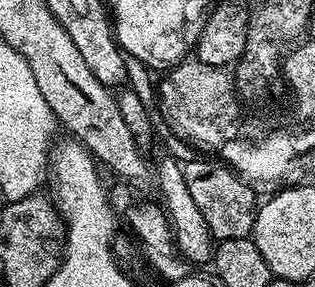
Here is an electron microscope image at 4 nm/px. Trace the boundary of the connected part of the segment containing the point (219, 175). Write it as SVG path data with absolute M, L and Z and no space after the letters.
M209 159L209 160L213 160L213 161L189 161L188 162L186 160L184 164L182 164L181 170L183 171L183 179L187 179L187 188L190 189L193 201L199 207L199 212L203 214L203 220L207 222L207 227L211 231L211 235L217 241L226 241L227 239L243 239L244 237L250 236L250 234L252 234L253 232L253 218L255 216L255 201L253 205L254 186L250 184L250 182L246 180L244 177L234 173L233 170L230 169L228 165L222 163L220 160L217 160L217 159Z

